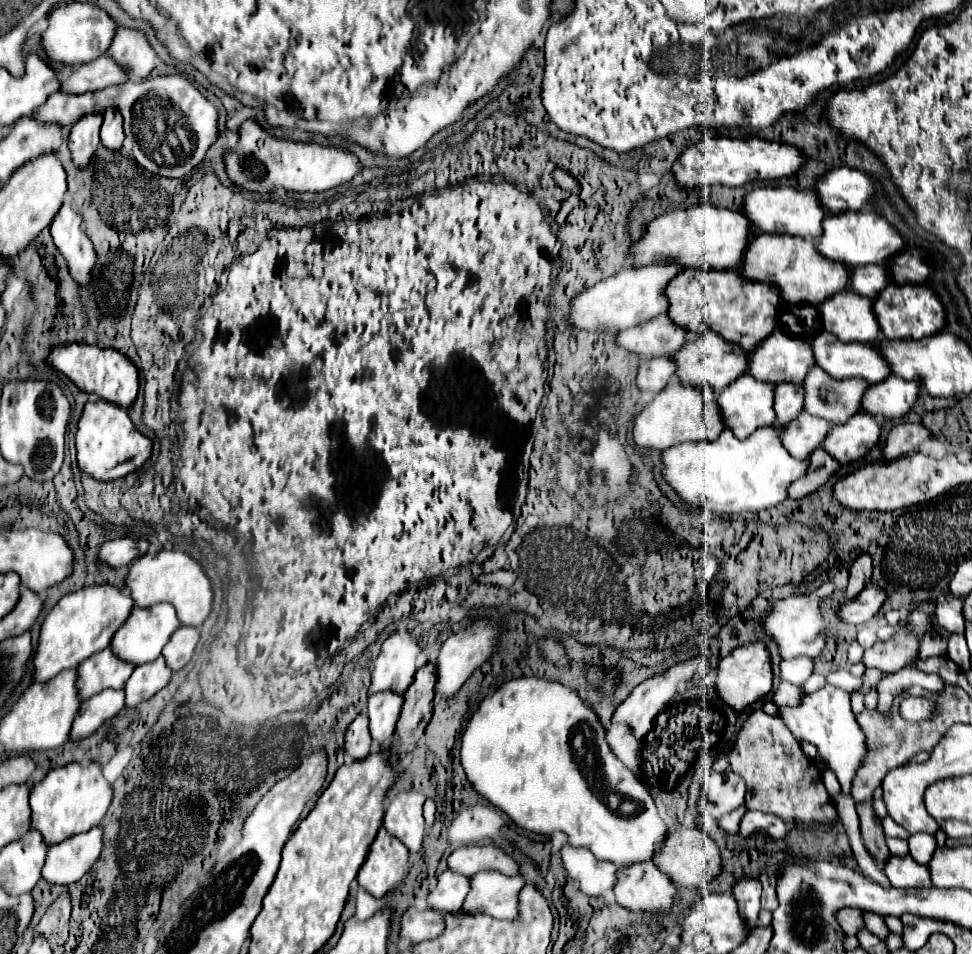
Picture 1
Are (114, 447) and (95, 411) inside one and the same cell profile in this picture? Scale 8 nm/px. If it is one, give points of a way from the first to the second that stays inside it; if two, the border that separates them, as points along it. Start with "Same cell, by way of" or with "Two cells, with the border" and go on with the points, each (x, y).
Same cell, by way of (107, 429)

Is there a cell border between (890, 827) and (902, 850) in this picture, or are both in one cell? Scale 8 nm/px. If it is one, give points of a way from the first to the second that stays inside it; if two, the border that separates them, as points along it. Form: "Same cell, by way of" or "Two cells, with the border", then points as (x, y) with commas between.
Two cells, with the border (885, 837), (894, 837), (908, 841)

